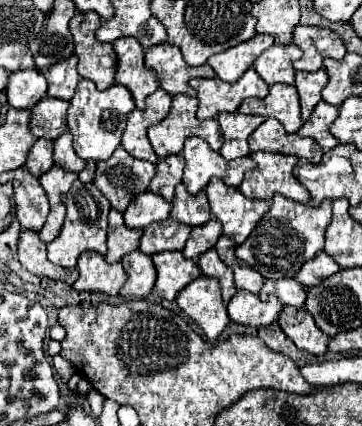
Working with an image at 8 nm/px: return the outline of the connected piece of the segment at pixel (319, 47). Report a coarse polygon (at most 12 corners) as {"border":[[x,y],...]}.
{"border":[[298,26],[294,44],[302,58],[294,70],[318,72],[326,56],[340,60],[346,46],[338,34]]}

